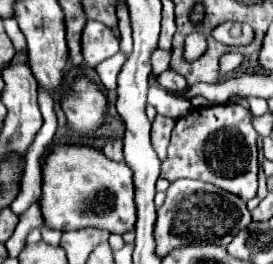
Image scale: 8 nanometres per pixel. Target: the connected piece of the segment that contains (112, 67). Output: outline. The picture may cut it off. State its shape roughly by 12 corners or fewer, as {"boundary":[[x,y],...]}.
{"boundary":[[122,52],[96,66],[102,84],[116,90],[116,78],[126,62]]}

